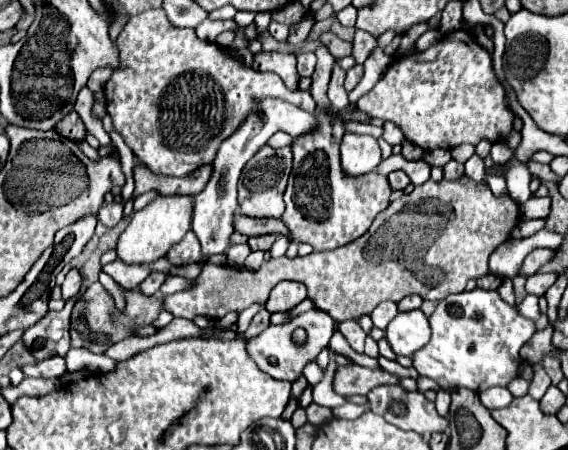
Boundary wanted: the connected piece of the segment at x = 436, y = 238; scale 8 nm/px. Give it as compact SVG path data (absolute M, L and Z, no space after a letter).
M463 177L461 181L443 179L441 183L435 183L429 179L425 185L415 187L413 193L403 195L401 199L393 201L385 211L381 211L365 235L339 249L315 251L307 257L295 257L295 259L283 255L279 259L265 261L257 271L249 271L245 267L205 263L199 277L193 281L191 289L167 295L163 299L163 309L173 313L173 317L195 319L197 315L203 315L207 319L217 321L225 317L229 311L241 313L253 303L265 305L269 291L279 281L303 283L307 287L307 299L313 301L315 309L331 315L335 323L347 319L357 321L361 315L371 315L371 311L379 303L383 301L399 303L407 295L419 295L421 299L427 301L441 301L451 293L465 291L465 283L469 279L479 279L489 273L487 267L489 255L509 239L509 231L517 227L519 221L521 221L519 205L509 195L495 197L485 181L473 181L469 177Z

